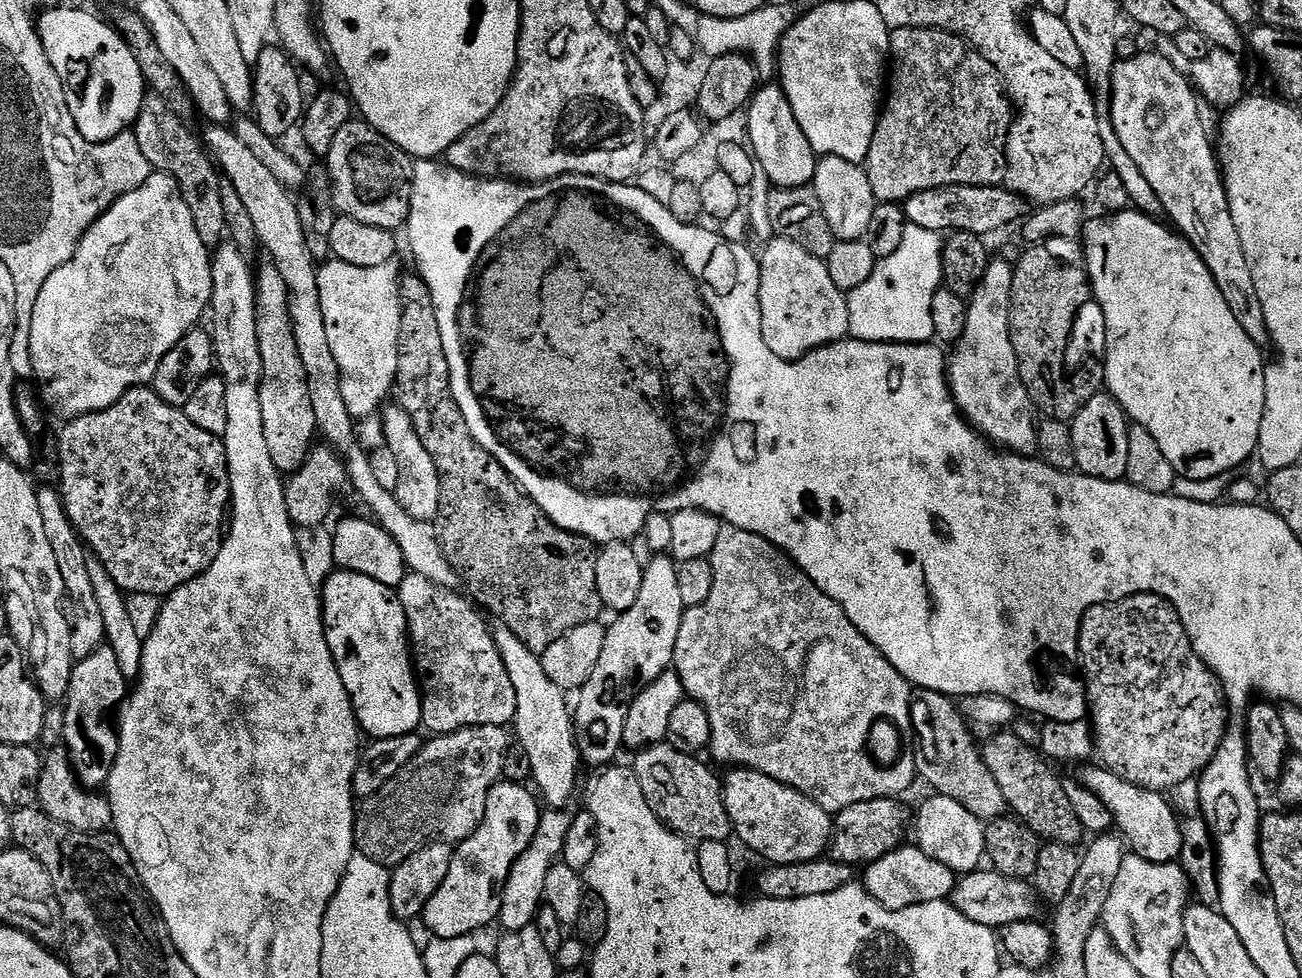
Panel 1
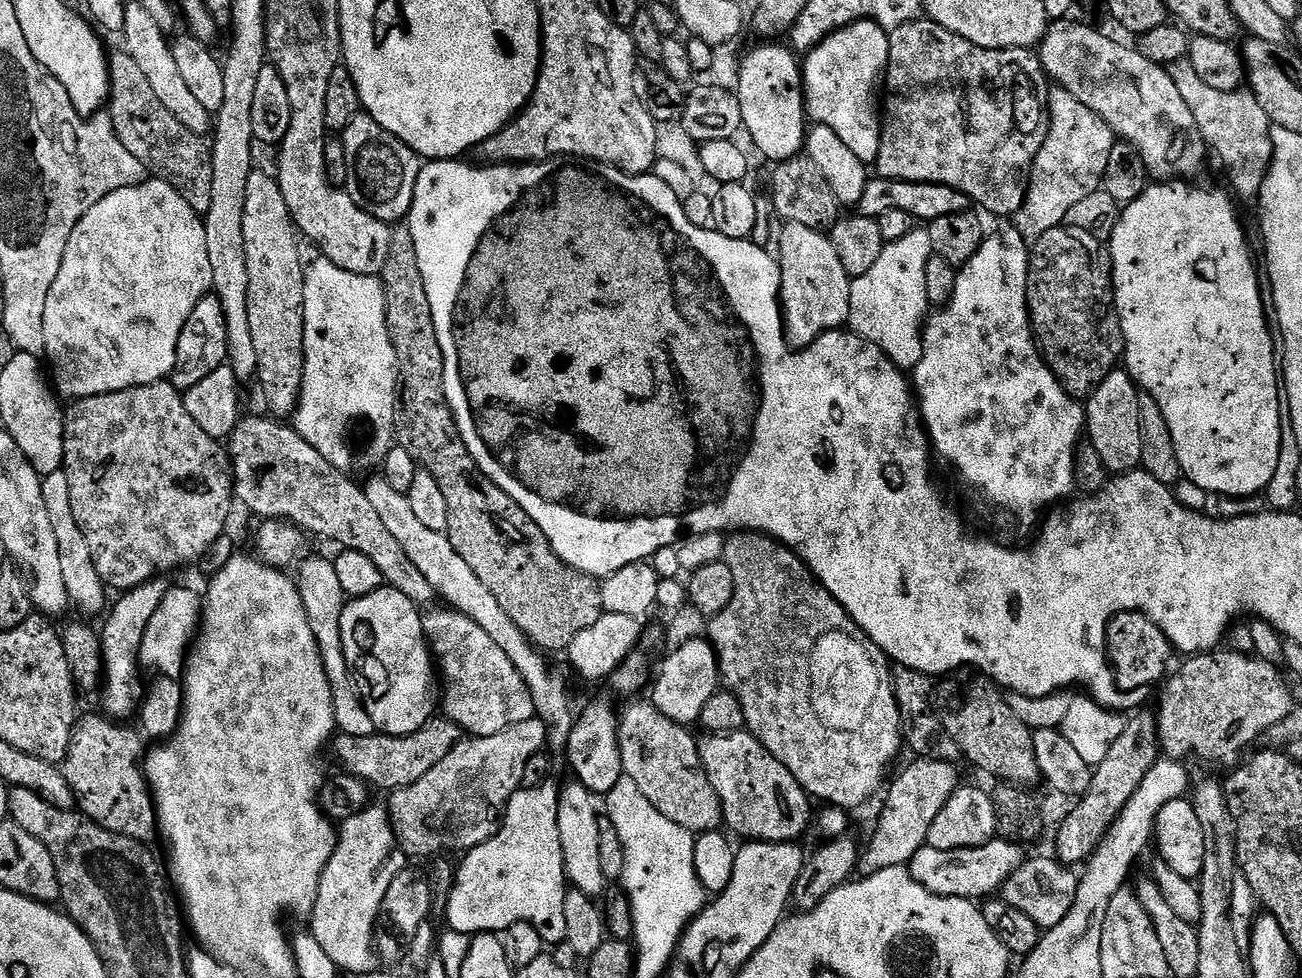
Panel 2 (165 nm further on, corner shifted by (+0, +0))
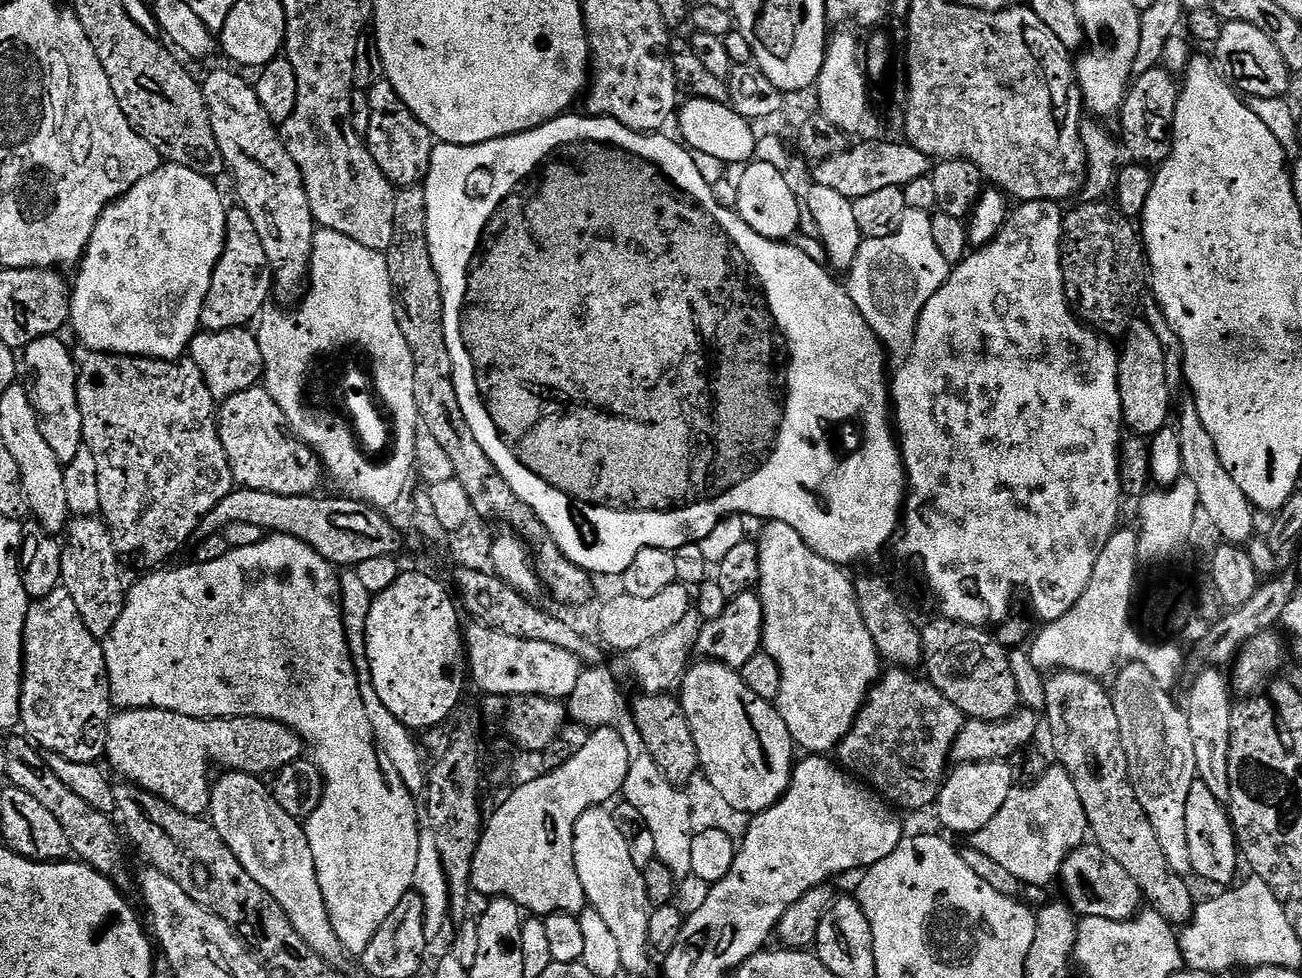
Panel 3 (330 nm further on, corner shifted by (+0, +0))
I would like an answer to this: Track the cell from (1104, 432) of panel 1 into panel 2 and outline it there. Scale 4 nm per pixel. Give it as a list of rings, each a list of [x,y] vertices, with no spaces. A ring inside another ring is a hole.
[[[1114,370],[1086,400],[1086,440],[1098,452],[1109,473],[1137,471],[1142,458],[1142,426],[1138,426],[1138,398],[1141,391],[1127,371]]]

